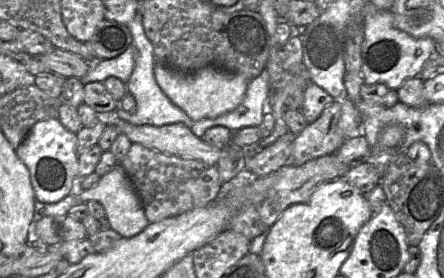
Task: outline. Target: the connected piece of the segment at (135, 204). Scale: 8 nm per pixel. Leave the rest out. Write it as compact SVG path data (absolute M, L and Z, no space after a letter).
M117 164L110 172L101 176L99 182L91 189L82 190L78 185L75 185L72 194L76 194L79 201L83 203L87 203L90 200L100 202L105 209L106 218L111 229L118 232L123 238L137 235L150 224L140 198L120 164Z

